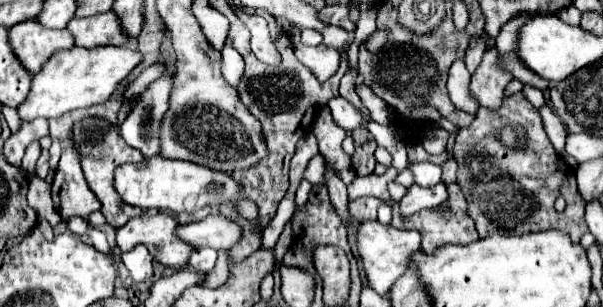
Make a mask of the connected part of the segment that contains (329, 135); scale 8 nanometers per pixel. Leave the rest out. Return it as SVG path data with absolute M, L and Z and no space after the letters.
M323 106L323 110L319 110L319 114L311 126L311 132L317 138L321 156L327 162L331 162L331 168L335 168L335 174L339 174L339 178L345 184L351 184L357 178L357 174L349 162L349 156L341 148L341 142L347 136L347 132L343 128L335 126L335 122L331 118L331 110L327 110L327 106Z

